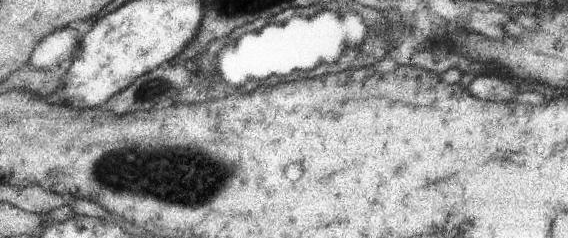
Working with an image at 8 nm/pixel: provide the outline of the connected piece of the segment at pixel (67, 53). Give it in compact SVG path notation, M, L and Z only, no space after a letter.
M68 26L58 29L34 49L29 65L44 70L58 68L65 62L73 61L81 42L77 29Z

